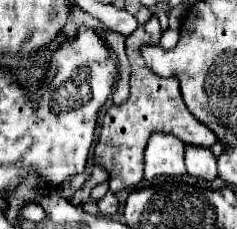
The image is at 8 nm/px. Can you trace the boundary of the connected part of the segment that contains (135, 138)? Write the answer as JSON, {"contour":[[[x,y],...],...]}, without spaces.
{"contour":[[[152,16],[146,24],[138,26],[134,34],[126,38],[126,56],[132,66],[130,72],[130,98],[122,106],[112,106],[110,114],[104,116],[104,124],[100,128],[100,140],[96,144],[96,156],[94,162],[100,166],[106,166],[110,172],[110,192],[118,194],[124,188],[134,188],[144,178],[144,148],[152,132],[168,132],[178,136],[188,146],[202,146],[210,148],[216,138],[214,132],[208,130],[202,122],[198,122],[188,110],[180,94],[180,84],[176,78],[162,78],[150,72],[144,66],[144,60],[140,56],[142,44],[158,44],[162,36],[162,28],[158,24],[158,18]]]}

